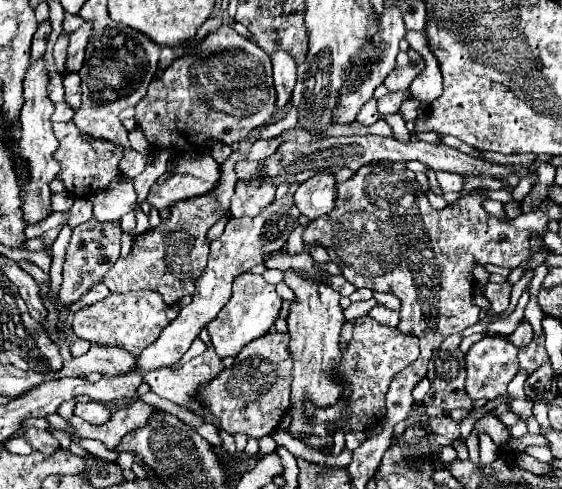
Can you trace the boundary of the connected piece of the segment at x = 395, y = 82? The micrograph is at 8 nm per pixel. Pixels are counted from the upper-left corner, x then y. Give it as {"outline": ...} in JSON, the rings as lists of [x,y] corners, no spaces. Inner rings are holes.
{"outline":[[[405,65],[405,67],[397,67],[395,71],[391,71],[385,79],[385,87],[389,91],[403,91],[411,85],[411,81],[421,73],[421,69],[413,67],[413,65]]]}

